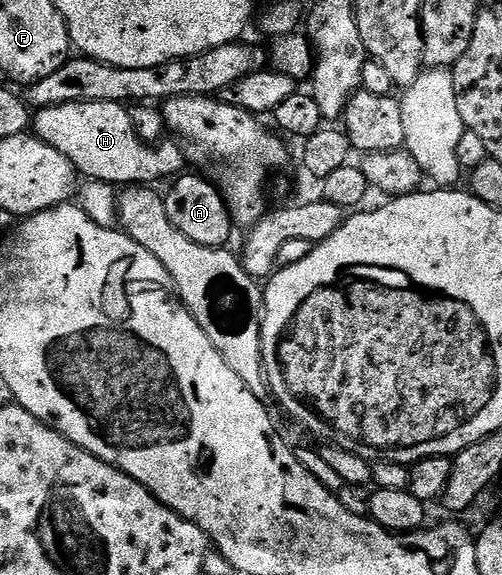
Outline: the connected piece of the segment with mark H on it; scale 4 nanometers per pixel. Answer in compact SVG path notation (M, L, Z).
M68 102L60 106L39 108L32 116L32 132L60 150L60 154L64 154L64 158L68 158L83 177L105 184L154 186L157 180L169 181L185 169L182 168L186 164L183 145L174 138L163 139L157 147L146 144L140 134L136 134L130 108L125 104Z

